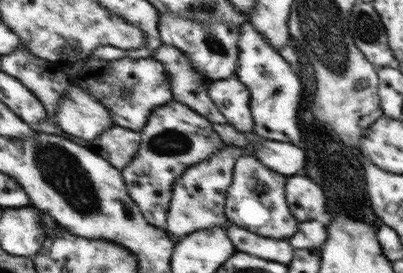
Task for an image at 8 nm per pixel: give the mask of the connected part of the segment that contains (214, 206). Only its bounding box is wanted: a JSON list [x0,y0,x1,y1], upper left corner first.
[164,131,260,241]

